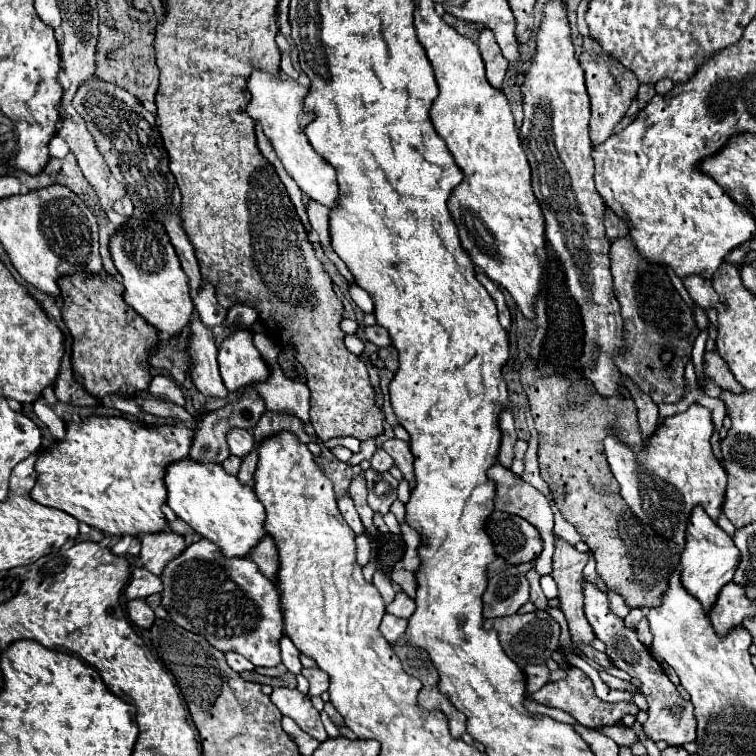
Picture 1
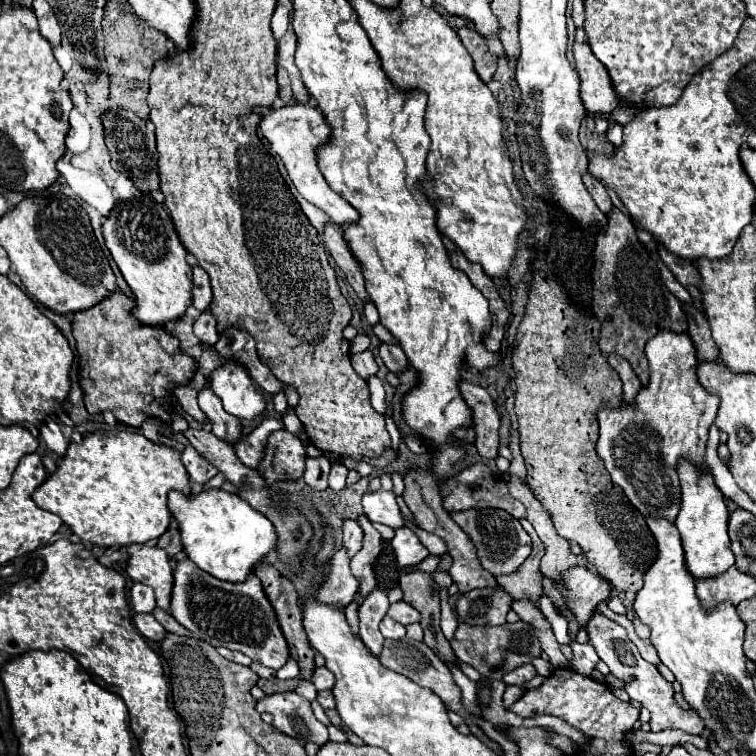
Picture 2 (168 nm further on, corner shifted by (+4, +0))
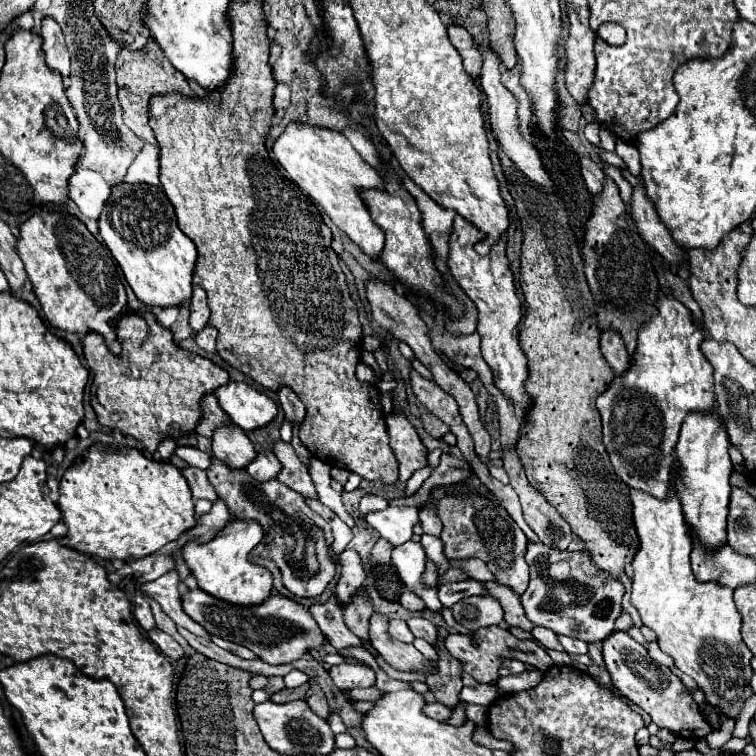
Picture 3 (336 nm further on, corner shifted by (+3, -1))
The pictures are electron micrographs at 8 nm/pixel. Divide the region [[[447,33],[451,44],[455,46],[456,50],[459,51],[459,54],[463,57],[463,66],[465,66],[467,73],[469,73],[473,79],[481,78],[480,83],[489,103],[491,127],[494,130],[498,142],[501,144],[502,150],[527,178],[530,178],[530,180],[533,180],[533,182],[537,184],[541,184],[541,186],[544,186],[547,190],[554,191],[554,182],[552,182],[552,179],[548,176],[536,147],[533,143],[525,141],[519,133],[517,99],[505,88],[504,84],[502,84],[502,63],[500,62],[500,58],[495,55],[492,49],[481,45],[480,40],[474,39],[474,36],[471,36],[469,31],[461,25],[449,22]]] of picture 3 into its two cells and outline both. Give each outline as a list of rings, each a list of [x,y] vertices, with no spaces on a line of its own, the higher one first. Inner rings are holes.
[[[449,22],[447,27],[449,40],[463,57],[463,66],[473,79],[480,78],[483,66],[483,55],[479,44],[474,42],[474,36],[469,34],[463,26]]]
[[[475,38],[474,42],[479,44],[479,49],[483,55],[480,83],[487,96],[486,98],[488,99],[491,127],[494,130],[494,134],[496,135],[498,142],[501,144],[502,150],[511,159],[511,161],[519,167],[519,170],[521,170],[527,178],[530,178],[530,180],[533,180],[533,182],[536,182],[537,184],[541,184],[541,186],[544,186],[547,190],[554,191],[554,182],[552,182],[552,179],[548,176],[536,147],[533,143],[525,141],[519,133],[517,99],[513,94],[511,94],[511,92],[509,92],[509,90],[507,90],[507,88],[505,88],[504,84],[502,84],[502,63],[500,62],[500,58],[495,55],[492,49],[481,45],[479,39]]]

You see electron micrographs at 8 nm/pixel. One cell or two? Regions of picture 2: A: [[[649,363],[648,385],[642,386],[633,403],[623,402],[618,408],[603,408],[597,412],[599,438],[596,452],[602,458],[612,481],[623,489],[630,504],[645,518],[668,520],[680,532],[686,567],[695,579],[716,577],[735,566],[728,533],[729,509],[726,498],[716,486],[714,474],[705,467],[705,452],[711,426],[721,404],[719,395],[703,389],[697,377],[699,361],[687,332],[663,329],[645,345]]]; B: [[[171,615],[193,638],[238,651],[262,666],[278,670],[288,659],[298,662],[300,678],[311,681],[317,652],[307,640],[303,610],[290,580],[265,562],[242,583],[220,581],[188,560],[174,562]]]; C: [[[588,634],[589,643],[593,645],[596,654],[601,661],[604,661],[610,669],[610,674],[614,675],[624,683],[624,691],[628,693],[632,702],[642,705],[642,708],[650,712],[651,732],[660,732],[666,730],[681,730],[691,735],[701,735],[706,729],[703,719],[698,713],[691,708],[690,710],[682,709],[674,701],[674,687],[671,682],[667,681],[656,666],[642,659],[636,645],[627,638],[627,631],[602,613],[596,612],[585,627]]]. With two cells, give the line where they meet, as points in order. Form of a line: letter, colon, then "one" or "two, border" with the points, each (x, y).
A: two, border (704, 467), (699, 467), (684, 458), (676, 463), (680, 501), (674, 522)
B: two, border (253, 573), (260, 581), (274, 609), (290, 657)
C: one

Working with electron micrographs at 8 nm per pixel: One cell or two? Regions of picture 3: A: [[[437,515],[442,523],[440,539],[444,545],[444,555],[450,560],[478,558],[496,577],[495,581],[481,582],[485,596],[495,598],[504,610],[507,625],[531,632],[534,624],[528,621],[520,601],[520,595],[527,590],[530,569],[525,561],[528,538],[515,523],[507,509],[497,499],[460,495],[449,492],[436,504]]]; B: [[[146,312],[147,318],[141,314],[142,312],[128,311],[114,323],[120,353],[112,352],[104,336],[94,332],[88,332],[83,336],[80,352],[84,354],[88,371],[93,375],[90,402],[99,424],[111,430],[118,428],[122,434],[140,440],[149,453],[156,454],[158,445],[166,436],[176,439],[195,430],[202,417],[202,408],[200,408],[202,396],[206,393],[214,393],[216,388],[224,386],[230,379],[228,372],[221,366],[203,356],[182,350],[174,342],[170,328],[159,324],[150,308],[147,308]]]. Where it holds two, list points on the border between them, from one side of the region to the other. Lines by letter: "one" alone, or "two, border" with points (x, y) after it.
A: two, border (495, 580), (509, 586), (519, 595)
B: one

